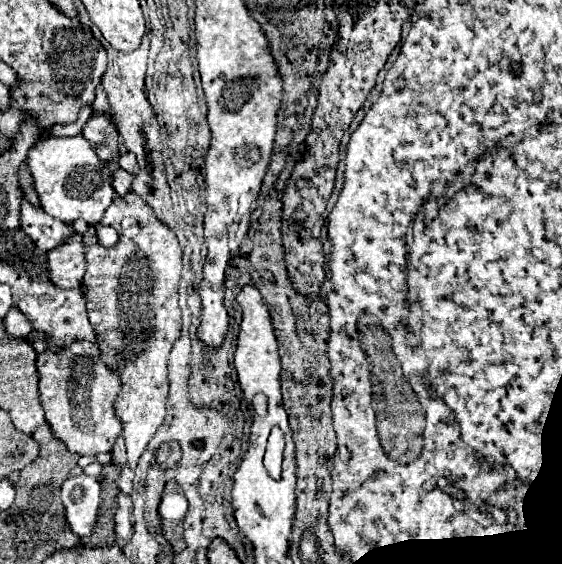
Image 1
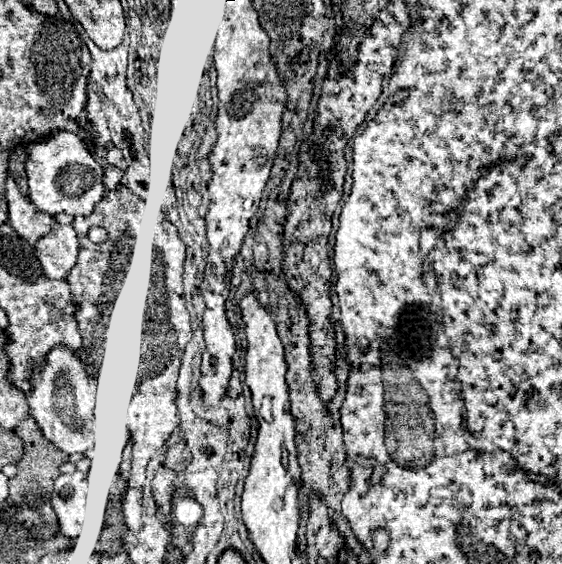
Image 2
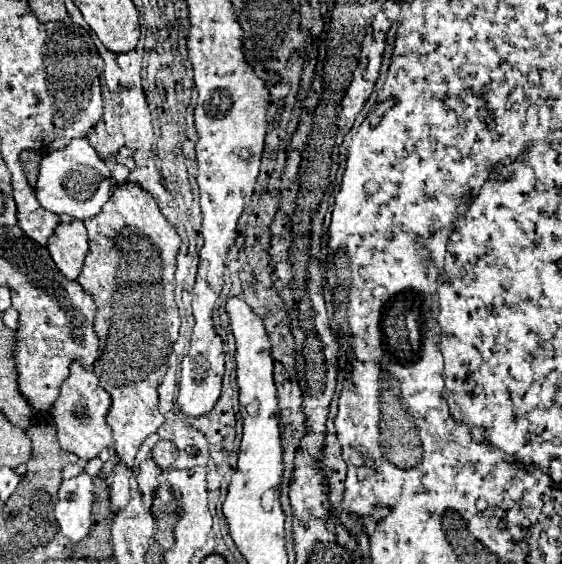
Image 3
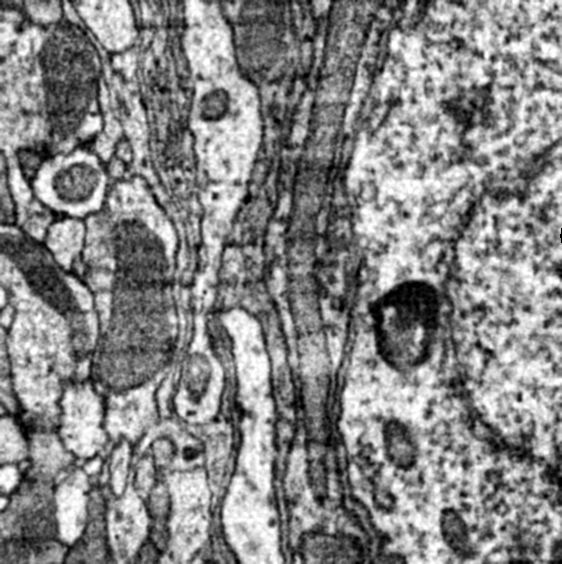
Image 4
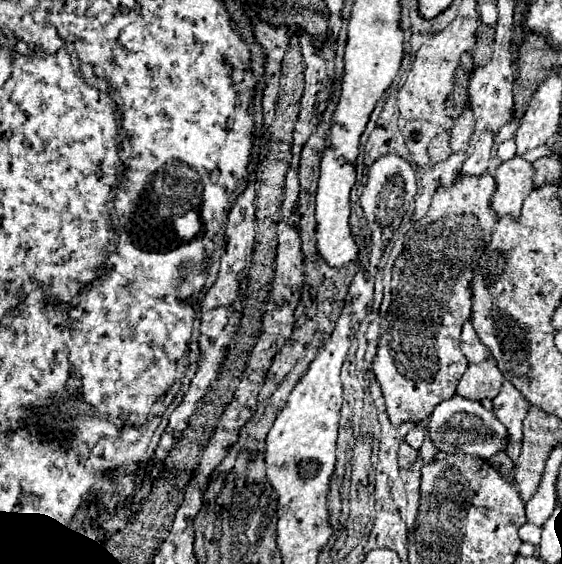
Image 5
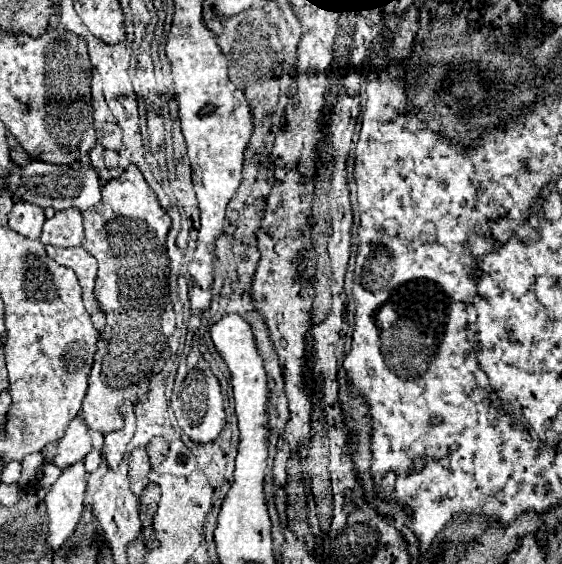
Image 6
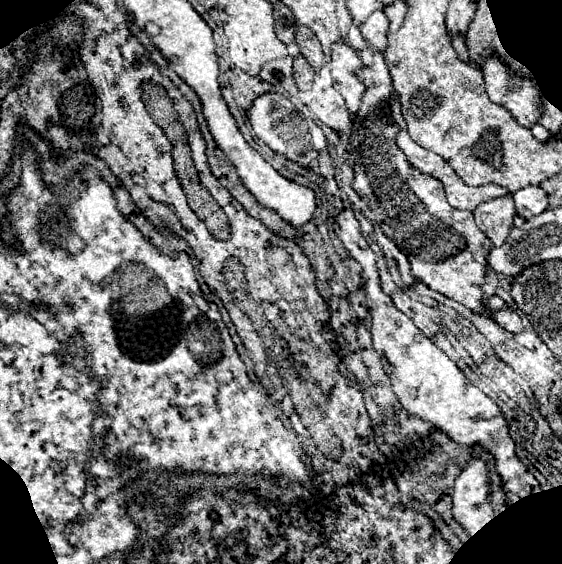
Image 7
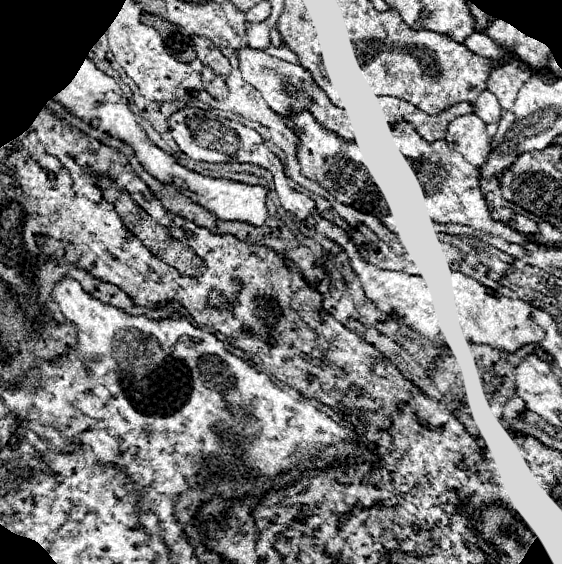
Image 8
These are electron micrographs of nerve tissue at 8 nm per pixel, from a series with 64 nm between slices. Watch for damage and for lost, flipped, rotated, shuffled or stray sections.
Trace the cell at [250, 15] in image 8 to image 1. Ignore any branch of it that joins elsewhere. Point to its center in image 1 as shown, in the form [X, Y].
[78, 391]

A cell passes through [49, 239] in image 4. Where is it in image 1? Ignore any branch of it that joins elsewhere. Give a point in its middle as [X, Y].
[67, 263]

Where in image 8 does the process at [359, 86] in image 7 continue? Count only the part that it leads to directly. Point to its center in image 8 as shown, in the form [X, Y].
[286, 89]

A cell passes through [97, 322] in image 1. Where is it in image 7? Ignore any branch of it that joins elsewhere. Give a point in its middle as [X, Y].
[447, 251]

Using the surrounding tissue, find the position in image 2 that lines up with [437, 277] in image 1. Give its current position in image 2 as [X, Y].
[448, 280]

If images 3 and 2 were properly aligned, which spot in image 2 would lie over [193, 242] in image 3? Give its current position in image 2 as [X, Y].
[197, 243]

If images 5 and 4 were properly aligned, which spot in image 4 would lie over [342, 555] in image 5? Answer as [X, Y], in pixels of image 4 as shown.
[156, 32]

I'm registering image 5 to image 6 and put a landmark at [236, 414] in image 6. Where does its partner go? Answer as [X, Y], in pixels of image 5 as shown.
[356, 165]

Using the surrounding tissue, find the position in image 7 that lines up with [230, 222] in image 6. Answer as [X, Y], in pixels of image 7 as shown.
[356, 307]

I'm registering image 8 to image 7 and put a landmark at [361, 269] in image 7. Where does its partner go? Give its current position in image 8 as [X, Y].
[331, 248]

